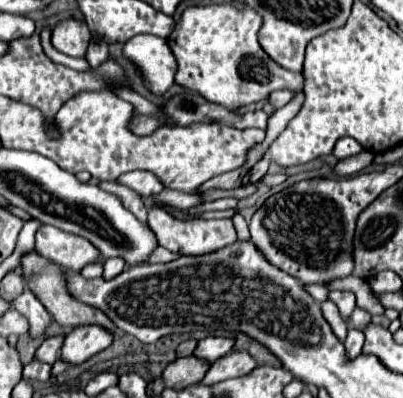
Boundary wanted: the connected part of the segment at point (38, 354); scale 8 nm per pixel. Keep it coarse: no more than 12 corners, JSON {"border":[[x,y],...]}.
{"border":[[49,337],[35,351],[35,359],[53,365],[63,337]]}

